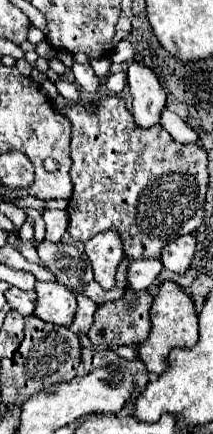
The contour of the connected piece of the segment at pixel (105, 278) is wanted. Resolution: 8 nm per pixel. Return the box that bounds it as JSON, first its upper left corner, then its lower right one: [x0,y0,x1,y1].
[84,231,126,289]

